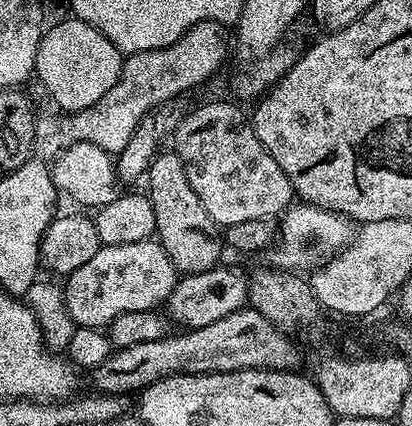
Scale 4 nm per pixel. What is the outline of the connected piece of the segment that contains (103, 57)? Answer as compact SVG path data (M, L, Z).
M69 16L67 20L60 21L57 25L49 24L45 28L38 43L34 77L35 80L38 79L44 84L44 89L52 96L52 101L56 104L53 106L57 110L74 113L80 109L90 108L92 104L102 98L102 95L106 94L106 91L109 91L110 87L114 86L114 83L118 82L125 58L120 49L114 47L114 43L110 43L110 39L106 39L102 35L102 31L90 27L90 23L79 21L74 16Z

